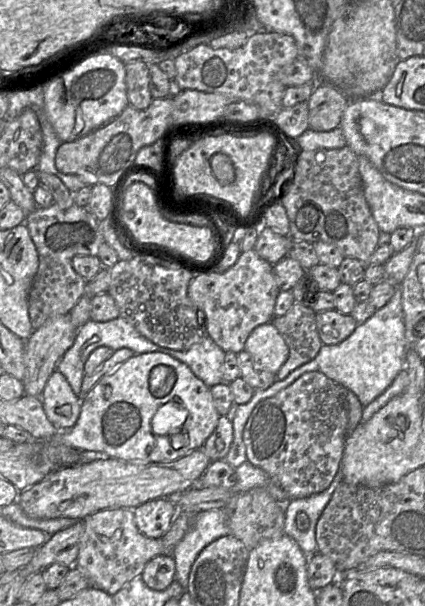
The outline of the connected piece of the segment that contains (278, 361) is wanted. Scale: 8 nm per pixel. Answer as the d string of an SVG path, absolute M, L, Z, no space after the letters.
M271 321L257 326L251 332L245 342L244 351L265 370L275 375L289 356L287 344Z

